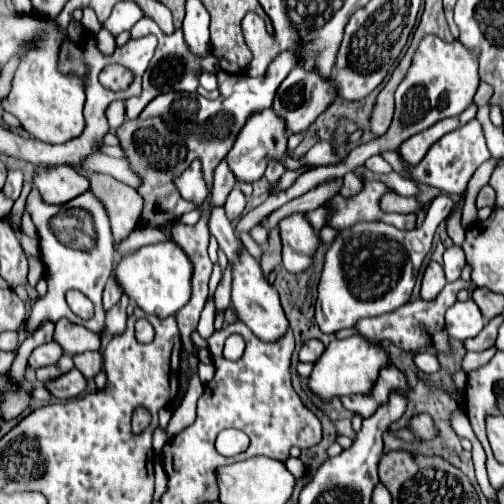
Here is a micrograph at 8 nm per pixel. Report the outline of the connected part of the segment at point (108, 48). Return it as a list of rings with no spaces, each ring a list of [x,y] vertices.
[[[102,27],[96,37],[98,37],[98,45],[100,45],[102,53],[112,53],[116,49],[116,39],[114,39],[114,35],[108,29]]]

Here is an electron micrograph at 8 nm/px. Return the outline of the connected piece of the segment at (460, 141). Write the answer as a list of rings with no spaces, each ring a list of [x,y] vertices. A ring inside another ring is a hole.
[[[472,119],[464,125],[460,125],[458,129],[454,129],[452,133],[444,135],[442,139],[438,139],[430,149],[428,153],[424,155],[424,159],[418,163],[418,165],[408,165],[404,159],[402,161],[402,167],[404,171],[412,177],[412,181],[416,183],[424,183],[424,185],[432,185],[436,189],[440,189],[442,193],[452,193],[452,195],[460,195],[470,177],[474,175],[474,171],[484,163],[488,161],[492,155],[486,147],[486,139],[484,139],[484,131],[482,131],[482,125],[478,119]]]

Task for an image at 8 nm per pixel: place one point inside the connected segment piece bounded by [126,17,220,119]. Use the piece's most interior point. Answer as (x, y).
(174, 67)

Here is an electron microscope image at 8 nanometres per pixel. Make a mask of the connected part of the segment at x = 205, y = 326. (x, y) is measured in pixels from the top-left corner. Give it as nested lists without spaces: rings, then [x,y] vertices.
[[[210,297],[206,301],[206,307],[204,307],[200,323],[198,323],[198,333],[202,339],[208,339],[214,333],[214,317],[216,317],[216,305],[214,305],[214,297]]]

